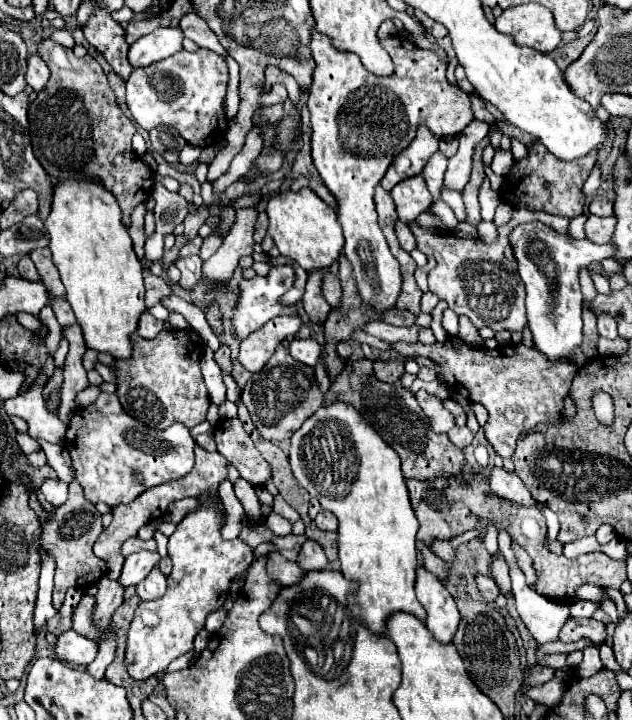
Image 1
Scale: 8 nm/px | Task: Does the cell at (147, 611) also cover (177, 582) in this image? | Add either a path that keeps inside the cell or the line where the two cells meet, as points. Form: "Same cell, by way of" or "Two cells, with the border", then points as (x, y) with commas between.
Same cell, by way of (151, 615)

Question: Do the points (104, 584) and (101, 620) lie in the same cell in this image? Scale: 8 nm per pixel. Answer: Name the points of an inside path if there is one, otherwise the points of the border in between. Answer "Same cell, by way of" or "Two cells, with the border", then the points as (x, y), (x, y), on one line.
Same cell, by way of (103, 621)

